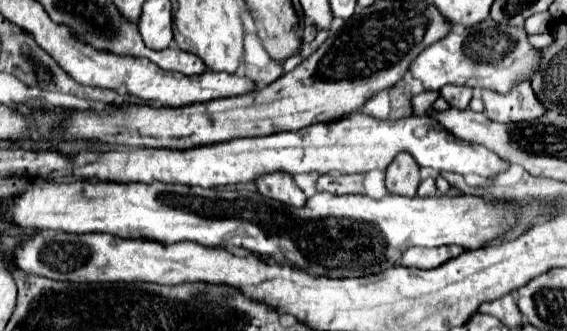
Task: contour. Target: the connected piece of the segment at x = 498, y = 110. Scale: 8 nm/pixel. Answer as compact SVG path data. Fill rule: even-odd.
M522 80L522 84L514 86L508 94L482 90L482 100L486 106L486 116L496 122L536 120L540 114L546 112L544 106L536 100L528 80Z

